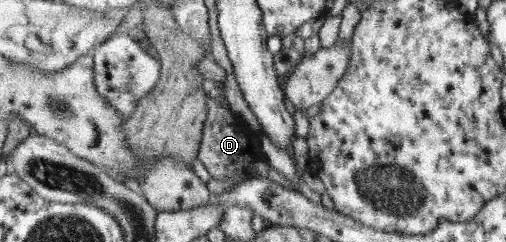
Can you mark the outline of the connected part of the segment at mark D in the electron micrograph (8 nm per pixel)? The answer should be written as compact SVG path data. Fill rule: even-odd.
M208 95L208 116L204 122L203 140L200 145L200 162L206 167L210 175L216 179L234 179L238 177L240 182L246 179L259 178L252 164L256 161L266 161L262 154L258 134L253 132L236 114L230 109L228 102L220 102L218 98Z

